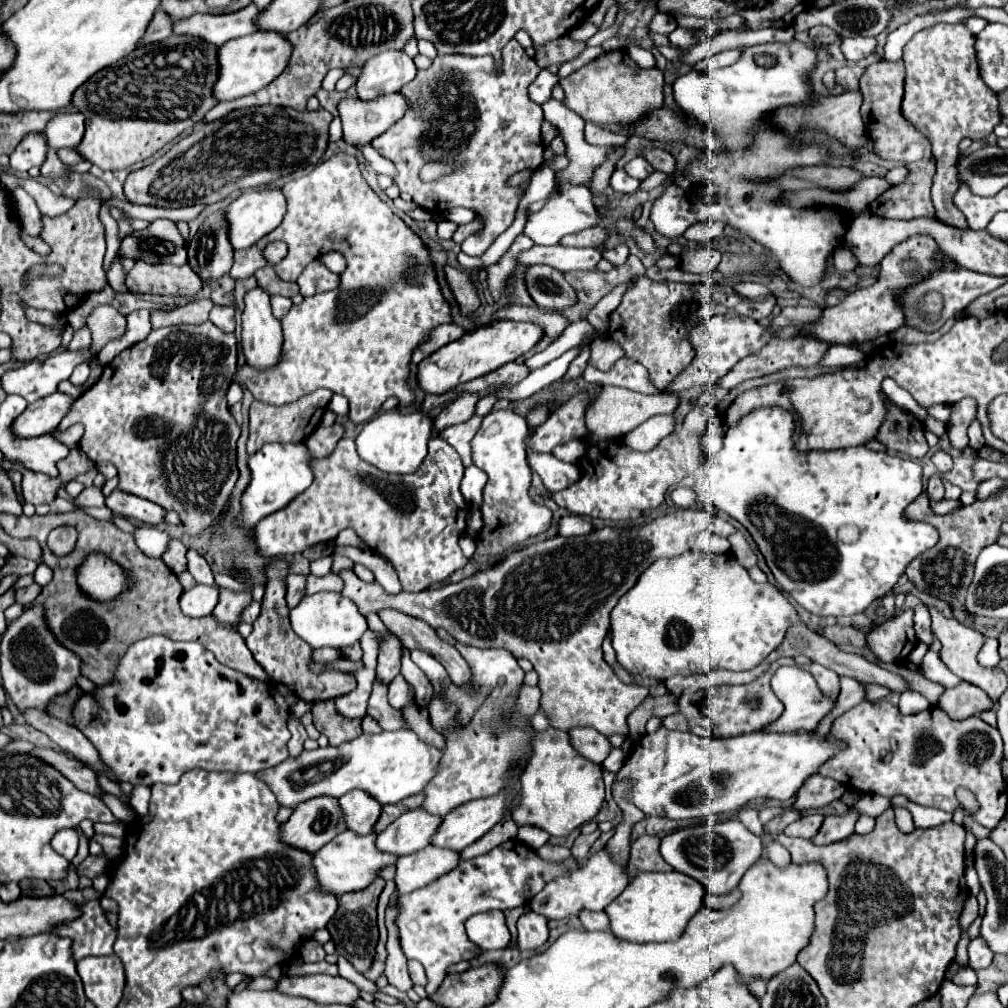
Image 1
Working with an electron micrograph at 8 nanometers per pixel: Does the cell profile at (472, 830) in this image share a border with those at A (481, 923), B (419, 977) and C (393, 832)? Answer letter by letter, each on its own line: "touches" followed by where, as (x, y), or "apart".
A: apart
B: apart
C: touches (435, 830)

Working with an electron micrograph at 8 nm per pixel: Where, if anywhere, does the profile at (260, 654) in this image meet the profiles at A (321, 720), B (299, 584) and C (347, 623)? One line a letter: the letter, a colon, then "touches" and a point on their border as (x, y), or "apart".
A: touches (323, 700)
B: touches (285, 592)
C: touches (296, 633)

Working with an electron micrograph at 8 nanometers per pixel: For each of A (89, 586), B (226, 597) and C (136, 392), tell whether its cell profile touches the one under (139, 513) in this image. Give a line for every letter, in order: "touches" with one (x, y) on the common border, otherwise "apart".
A: apart
B: apart
C: touches (143, 497)

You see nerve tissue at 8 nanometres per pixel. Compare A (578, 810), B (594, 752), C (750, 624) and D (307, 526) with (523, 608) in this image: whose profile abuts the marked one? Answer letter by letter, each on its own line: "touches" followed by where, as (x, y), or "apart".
A: touches (559, 729)
B: touches (592, 728)
C: touches (635, 584)
D: touches (416, 591)

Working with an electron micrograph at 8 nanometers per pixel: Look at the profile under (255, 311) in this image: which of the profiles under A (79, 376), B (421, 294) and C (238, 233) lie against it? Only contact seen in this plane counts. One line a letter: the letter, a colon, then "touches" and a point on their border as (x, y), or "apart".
A: apart
B: touches (279, 354)
C: apart

